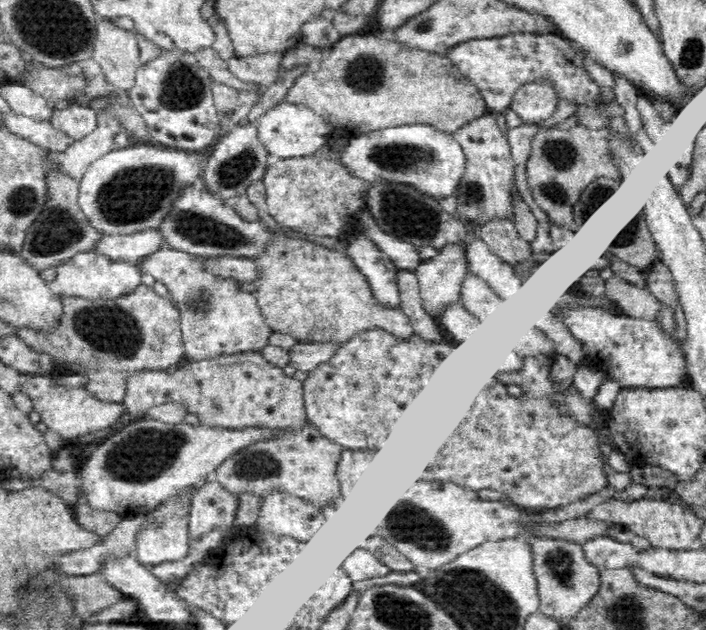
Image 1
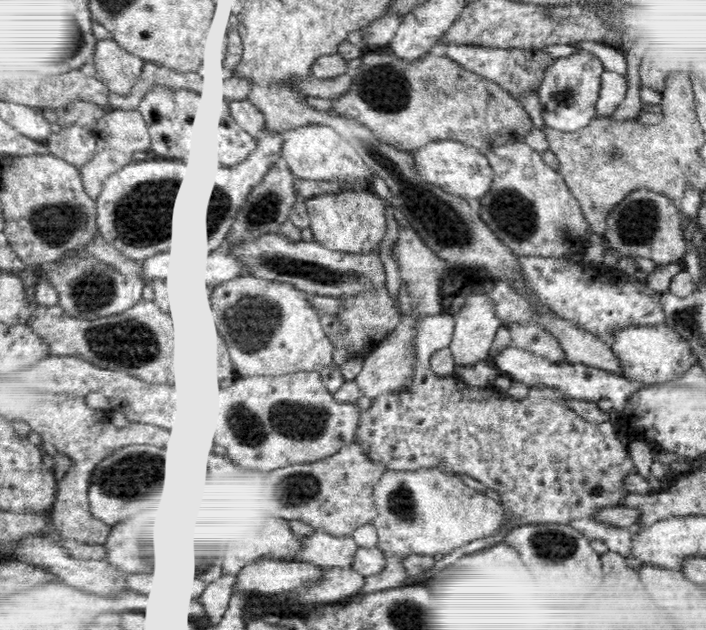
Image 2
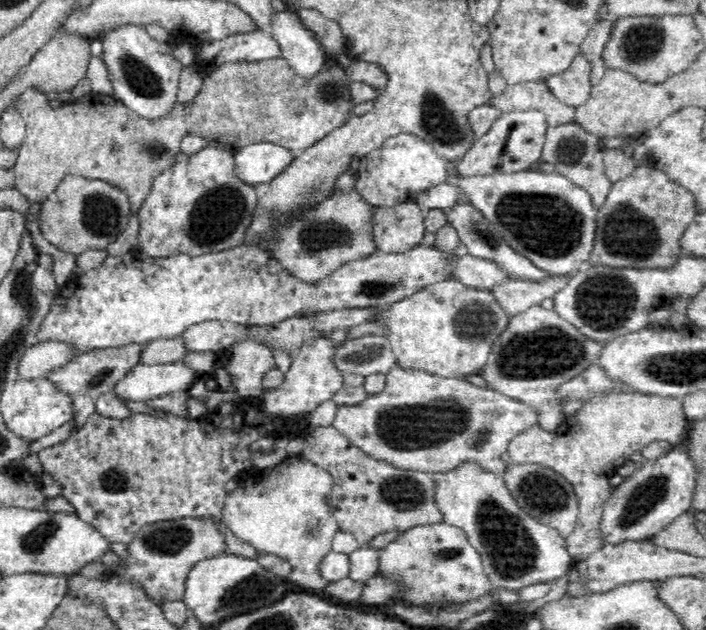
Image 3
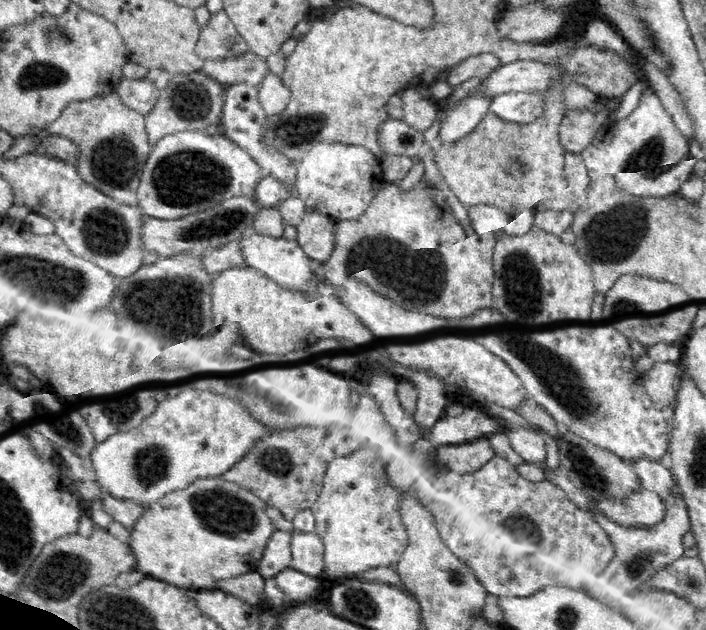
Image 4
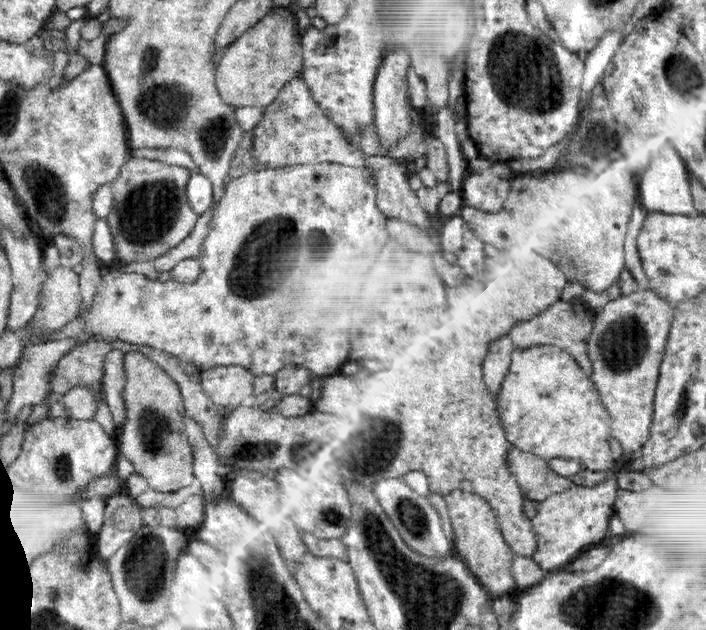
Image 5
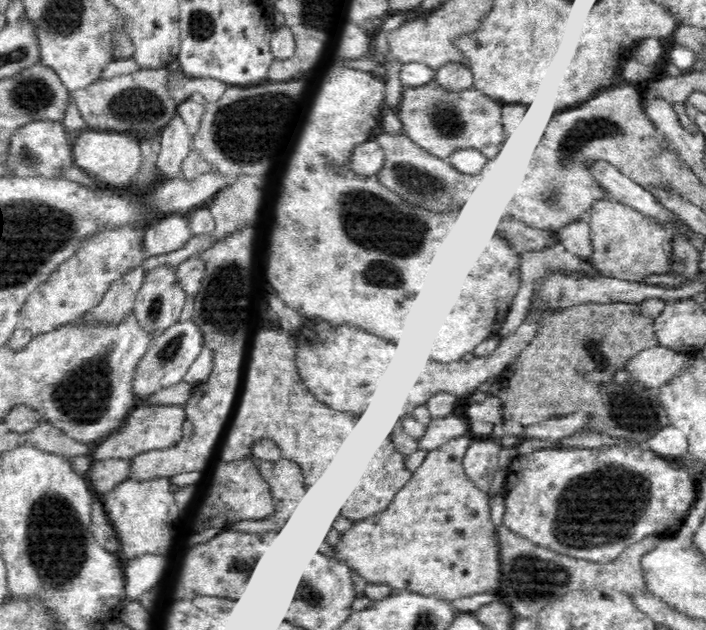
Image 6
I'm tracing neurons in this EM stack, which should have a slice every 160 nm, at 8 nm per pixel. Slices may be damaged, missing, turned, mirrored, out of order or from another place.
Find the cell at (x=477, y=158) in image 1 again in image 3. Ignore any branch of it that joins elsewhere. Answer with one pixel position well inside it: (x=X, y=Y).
(x=198, y=207)

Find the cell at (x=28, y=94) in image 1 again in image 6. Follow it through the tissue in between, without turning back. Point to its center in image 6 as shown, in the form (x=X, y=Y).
(x=41, y=149)

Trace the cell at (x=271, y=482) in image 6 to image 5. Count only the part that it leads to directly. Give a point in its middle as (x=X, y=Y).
(x=567, y=324)

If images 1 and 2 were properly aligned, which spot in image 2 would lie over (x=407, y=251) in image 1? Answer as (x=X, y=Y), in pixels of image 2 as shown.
(x=446, y=269)

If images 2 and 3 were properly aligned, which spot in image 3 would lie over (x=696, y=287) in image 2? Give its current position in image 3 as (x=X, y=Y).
(x=34, y=276)

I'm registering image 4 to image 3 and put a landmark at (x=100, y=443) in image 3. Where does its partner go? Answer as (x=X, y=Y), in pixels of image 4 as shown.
(x=547, y=507)

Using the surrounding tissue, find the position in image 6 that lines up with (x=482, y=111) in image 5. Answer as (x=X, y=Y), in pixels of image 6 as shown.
(x=560, y=458)

